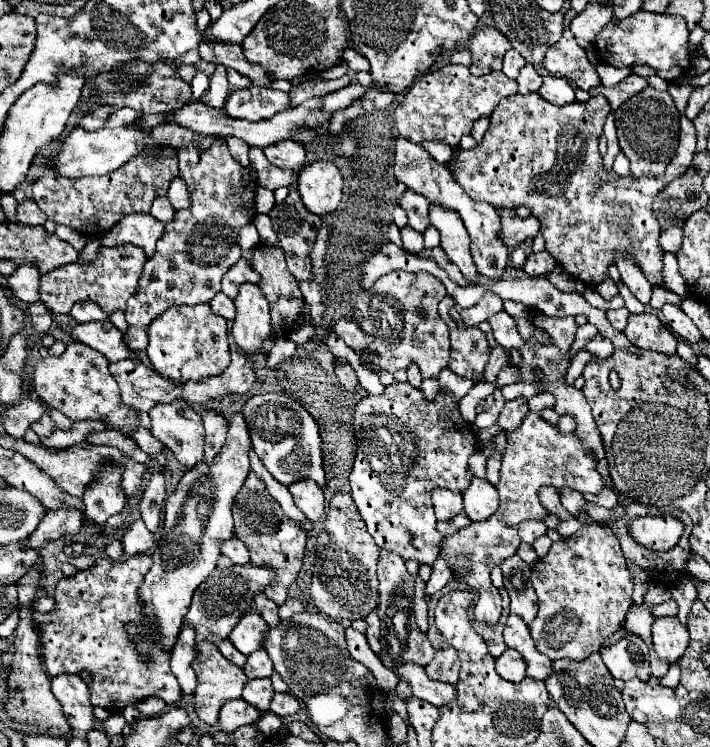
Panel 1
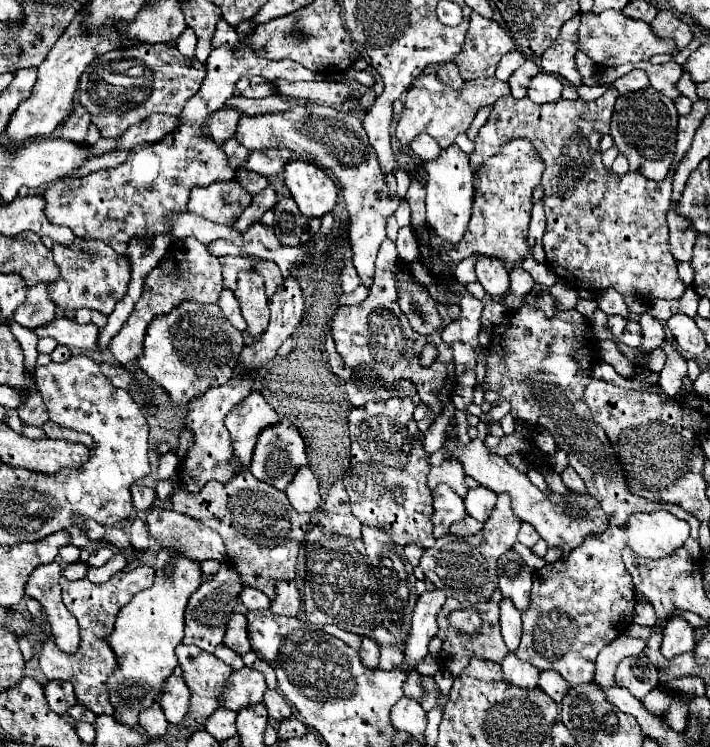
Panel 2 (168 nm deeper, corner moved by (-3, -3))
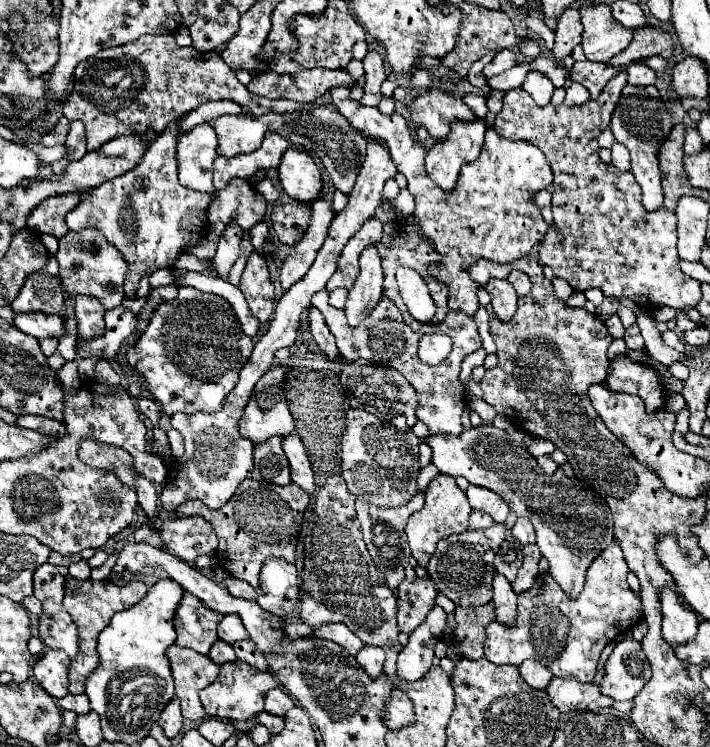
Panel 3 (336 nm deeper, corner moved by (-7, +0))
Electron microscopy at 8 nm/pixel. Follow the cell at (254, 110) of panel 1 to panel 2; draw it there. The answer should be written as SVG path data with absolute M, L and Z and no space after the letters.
M219 109L207 119L207 123L203 125L203 133L209 135L215 141L215 145L221 147L227 139L235 135L235 121L239 121L239 111Z

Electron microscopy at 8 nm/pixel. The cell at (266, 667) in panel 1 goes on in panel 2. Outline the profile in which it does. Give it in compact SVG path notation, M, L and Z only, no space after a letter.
M247 667L239 671L231 671L231 675L223 683L219 705L237 713L245 707L253 707L261 703L265 689L267 689L267 683L263 679L263 673L251 671Z

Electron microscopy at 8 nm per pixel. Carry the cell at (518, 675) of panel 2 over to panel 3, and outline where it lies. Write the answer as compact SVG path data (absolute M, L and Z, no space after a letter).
M527 660L519 666L519 672L523 676L523 680L531 686L531 688L537 688L537 690L545 690L549 680L553 678L551 676L551 670L545 668L543 664L535 662L535 660Z

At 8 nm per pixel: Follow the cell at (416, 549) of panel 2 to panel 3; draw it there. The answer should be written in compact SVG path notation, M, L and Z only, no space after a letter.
M439 474L435 476L429 486L427 486L427 496L425 496L425 506L409 516L409 522L405 526L405 534L407 534L407 542L411 548L413 558L417 560L419 566L427 566L431 554L435 552L435 546L441 538L449 538L451 534L459 534L463 530L467 530L467 520L471 514L471 506L467 502L465 492L455 484L455 478L447 476L447 474Z

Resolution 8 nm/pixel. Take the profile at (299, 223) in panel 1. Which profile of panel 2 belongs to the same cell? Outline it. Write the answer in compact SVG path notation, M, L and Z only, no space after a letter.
M281 199L275 205L275 235L283 245L295 247L307 243L321 227L319 219L305 217L293 199Z

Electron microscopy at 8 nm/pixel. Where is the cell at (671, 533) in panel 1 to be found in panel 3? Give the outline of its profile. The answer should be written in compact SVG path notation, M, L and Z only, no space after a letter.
M616 539L587 568L583 592L575 600L569 600L555 580L551 580L549 572L539 574L533 588L519 594L519 616L513 628L505 628L499 622L487 626L487 660L519 666L531 658L547 666L553 676L573 676L581 682L591 682L597 674L597 662L603 648L643 618L641 600L629 588L627 574L629 568Z

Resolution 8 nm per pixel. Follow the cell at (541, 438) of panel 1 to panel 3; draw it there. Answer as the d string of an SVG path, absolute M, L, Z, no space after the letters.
M493 524L487 530L465 530L461 534L449 536L447 540L441 540L437 544L437 550L433 552L429 560L429 574L431 580L435 580L437 588L451 598L457 606L483 606L493 598L493 558L501 546L501 542L507 538L507 532L511 528L503 524Z

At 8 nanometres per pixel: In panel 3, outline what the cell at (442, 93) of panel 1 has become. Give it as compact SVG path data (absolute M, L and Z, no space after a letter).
M425 90L411 104L411 124L425 128L437 142L445 140L455 120L475 120L475 112L455 94L445 90Z

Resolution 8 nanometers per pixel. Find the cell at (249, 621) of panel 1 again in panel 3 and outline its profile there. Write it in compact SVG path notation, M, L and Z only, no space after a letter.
M235 614L223 616L223 620L219 622L217 630L219 630L219 638L223 642L229 642L229 644L235 644L235 642L247 638L247 630L243 628L243 622Z

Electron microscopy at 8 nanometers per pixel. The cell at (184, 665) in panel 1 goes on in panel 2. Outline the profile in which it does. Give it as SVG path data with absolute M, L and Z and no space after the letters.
M175 669L173 675L165 683L165 695L159 699L159 705L165 713L167 723L171 725L181 723L181 719L187 715L187 699L189 699L187 685L183 683L181 671Z

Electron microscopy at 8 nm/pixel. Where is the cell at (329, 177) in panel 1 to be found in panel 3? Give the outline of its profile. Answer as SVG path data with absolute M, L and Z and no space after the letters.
M287 150L283 154L279 164L279 180L283 190L303 204L311 204L311 200L319 198L323 190L321 172L313 158L299 150Z

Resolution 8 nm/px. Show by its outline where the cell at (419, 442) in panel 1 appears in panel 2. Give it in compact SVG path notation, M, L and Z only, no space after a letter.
M387 399L383 403L375 403L375 407L353 407L347 413L347 435L351 441L351 461L349 469L343 477L345 491L351 501L351 509L355 517L365 525L387 527L387 533L395 539L397 545L405 545L409 541L423 543L423 547L431 547L435 537L431 533L431 491L425 487L427 473L431 469L429 457L423 451L423 433L417 429L413 419L413 401L411 399Z

